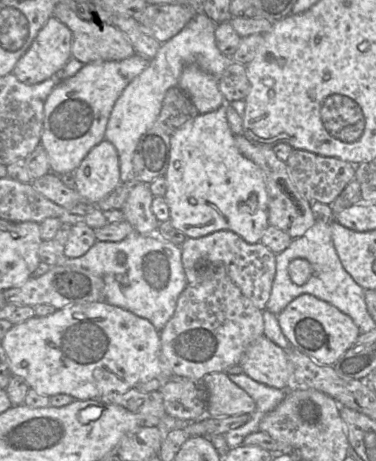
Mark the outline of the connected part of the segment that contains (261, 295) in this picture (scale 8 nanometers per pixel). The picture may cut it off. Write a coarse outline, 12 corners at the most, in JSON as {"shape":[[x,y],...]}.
{"shape":[[220,230],[181,244],[188,285],[225,266],[266,310],[276,254]]}

